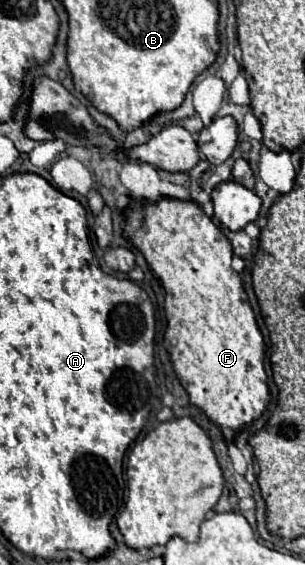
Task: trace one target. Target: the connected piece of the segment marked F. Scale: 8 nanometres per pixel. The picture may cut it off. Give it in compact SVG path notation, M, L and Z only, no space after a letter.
M160 198L156 204L148 204L146 200L132 200L126 210L126 222L122 230L124 238L142 252L148 266L166 290L164 312L168 326L164 334L164 346L170 354L174 372L190 396L190 402L202 408L206 416L218 426L232 430L248 426L264 412L270 400L270 390L264 372L264 338L242 288L242 280L230 266L232 246L228 246L228 238L224 238L220 228L212 224L212 220L196 202L178 198Z

